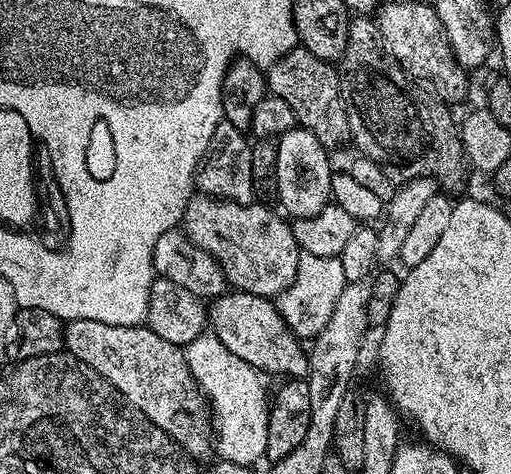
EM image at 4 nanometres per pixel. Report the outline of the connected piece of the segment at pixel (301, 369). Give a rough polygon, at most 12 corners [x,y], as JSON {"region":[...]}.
{"region":[[231,290],[207,320],[266,375],[302,379],[308,355],[272,299]]}

